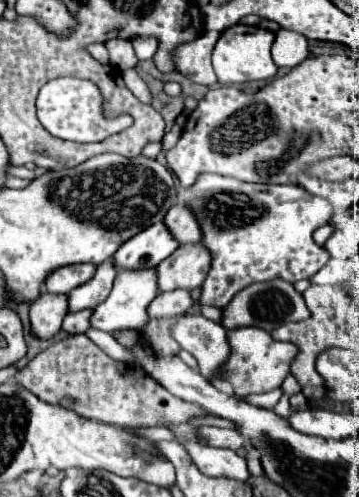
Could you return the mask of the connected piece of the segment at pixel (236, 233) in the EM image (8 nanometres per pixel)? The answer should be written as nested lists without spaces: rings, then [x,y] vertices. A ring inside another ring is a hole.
[[[200,174],[198,180],[190,188],[178,188],[178,202],[192,208],[196,220],[202,228],[202,244],[212,254],[210,272],[202,284],[200,304],[226,308],[228,302],[246,286],[254,282],[268,282],[282,278],[286,282],[298,282],[316,274],[326,262],[328,252],[312,240],[312,232],[318,226],[324,226],[332,216],[332,206],[328,200],[320,196],[312,196],[300,186],[276,186],[276,184],[250,183],[216,176],[216,174]]]

